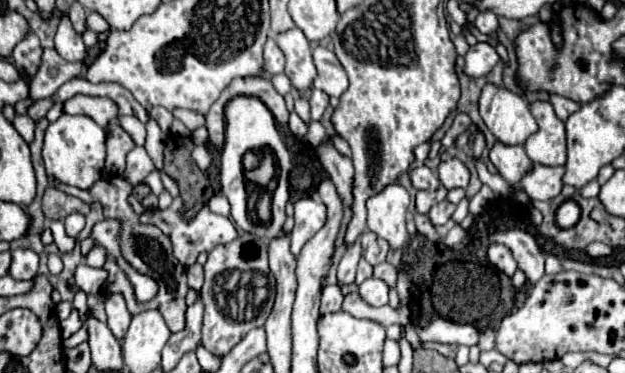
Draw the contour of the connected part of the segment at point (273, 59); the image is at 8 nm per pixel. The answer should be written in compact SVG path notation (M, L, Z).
M273 37L267 39L265 49L263 49L263 57L265 57L265 71L269 75L277 75L283 73L285 67L285 57L281 55L281 49L277 47L277 43L273 41Z

